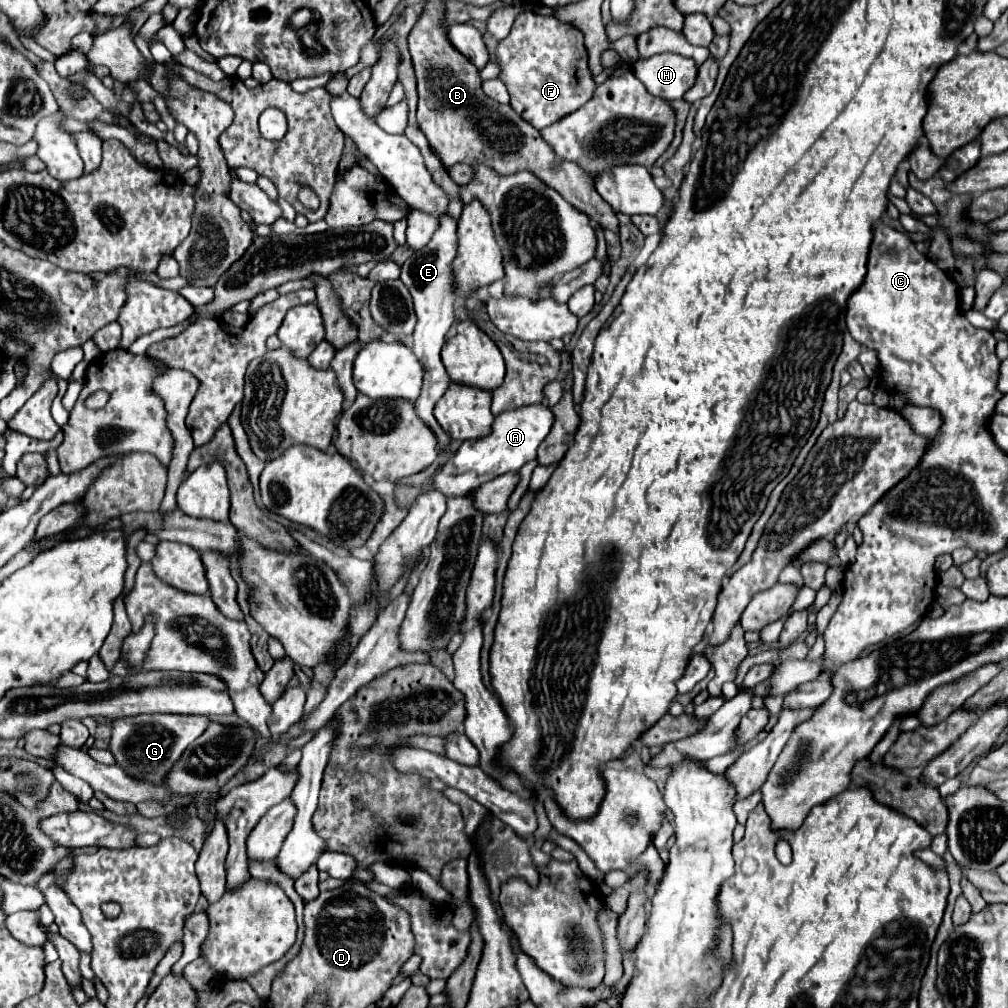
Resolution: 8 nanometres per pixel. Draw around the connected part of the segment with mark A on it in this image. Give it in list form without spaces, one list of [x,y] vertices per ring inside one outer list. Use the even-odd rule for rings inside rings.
[[[546,403],[524,405],[512,411],[504,411],[494,419],[492,433],[478,441],[464,441],[456,455],[442,467],[442,471],[434,477],[434,487],[442,491],[446,497],[466,495],[468,491],[480,487],[486,481],[492,481],[498,475],[508,471],[518,471],[524,463],[536,459],[536,449],[550,433],[554,425],[554,413]]]

